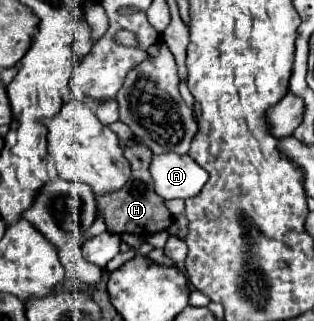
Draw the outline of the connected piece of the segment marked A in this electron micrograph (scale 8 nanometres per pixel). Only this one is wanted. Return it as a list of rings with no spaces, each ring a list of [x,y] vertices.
[[[174,152],[154,154],[150,174],[156,184],[156,194],[164,200],[196,196],[208,180],[208,174],[190,156]]]

